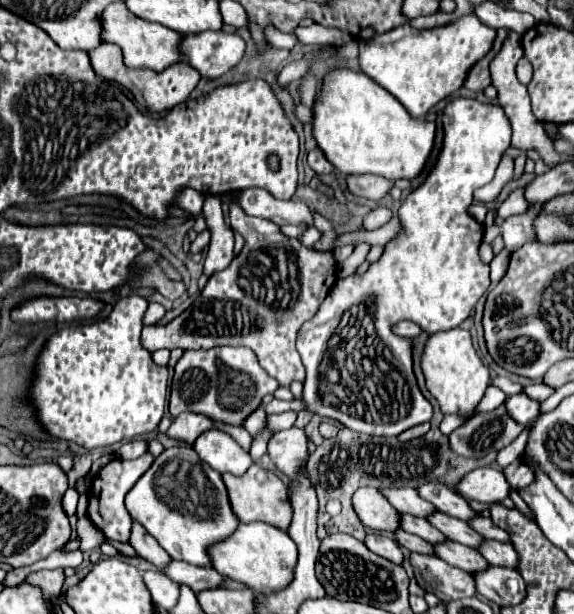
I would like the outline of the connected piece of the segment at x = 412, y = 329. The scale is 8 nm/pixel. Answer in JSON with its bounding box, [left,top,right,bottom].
[392,321,422,339]

